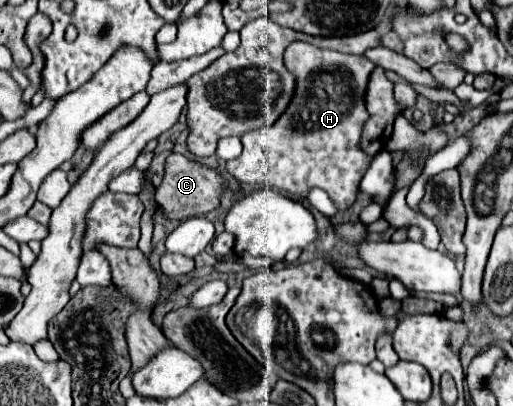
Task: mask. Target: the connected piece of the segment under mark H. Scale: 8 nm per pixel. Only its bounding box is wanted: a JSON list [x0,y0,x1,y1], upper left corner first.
[226,43,374,211]

